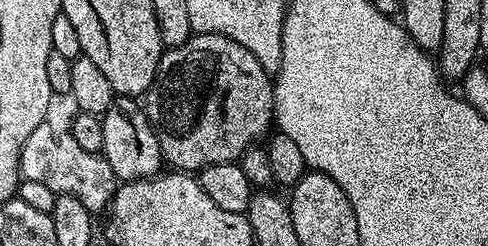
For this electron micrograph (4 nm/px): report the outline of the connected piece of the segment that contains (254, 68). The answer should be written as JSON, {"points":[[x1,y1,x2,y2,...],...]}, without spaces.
{"points":[[198,33,190,37,185,45,166,48,164,52,162,52,161,62,157,68,155,88,148,89,148,91,143,94,143,108,147,119,153,123,153,130,159,139,162,158,164,158,168,164,170,161,170,163,173,164,170,166,177,171,200,171,207,168,208,165,214,165,215,163,223,163,224,161,236,162,245,150,254,148,254,146,260,142,257,140,259,140,261,136,264,138,266,134,270,132,271,126,274,124,273,87,274,82,271,80,271,75,262,67,259,63,259,59,255,59,255,55,251,55,251,51,247,51,247,47,239,47,239,43,235,43,235,39,227,39,223,35,215,35,214,33]]}

